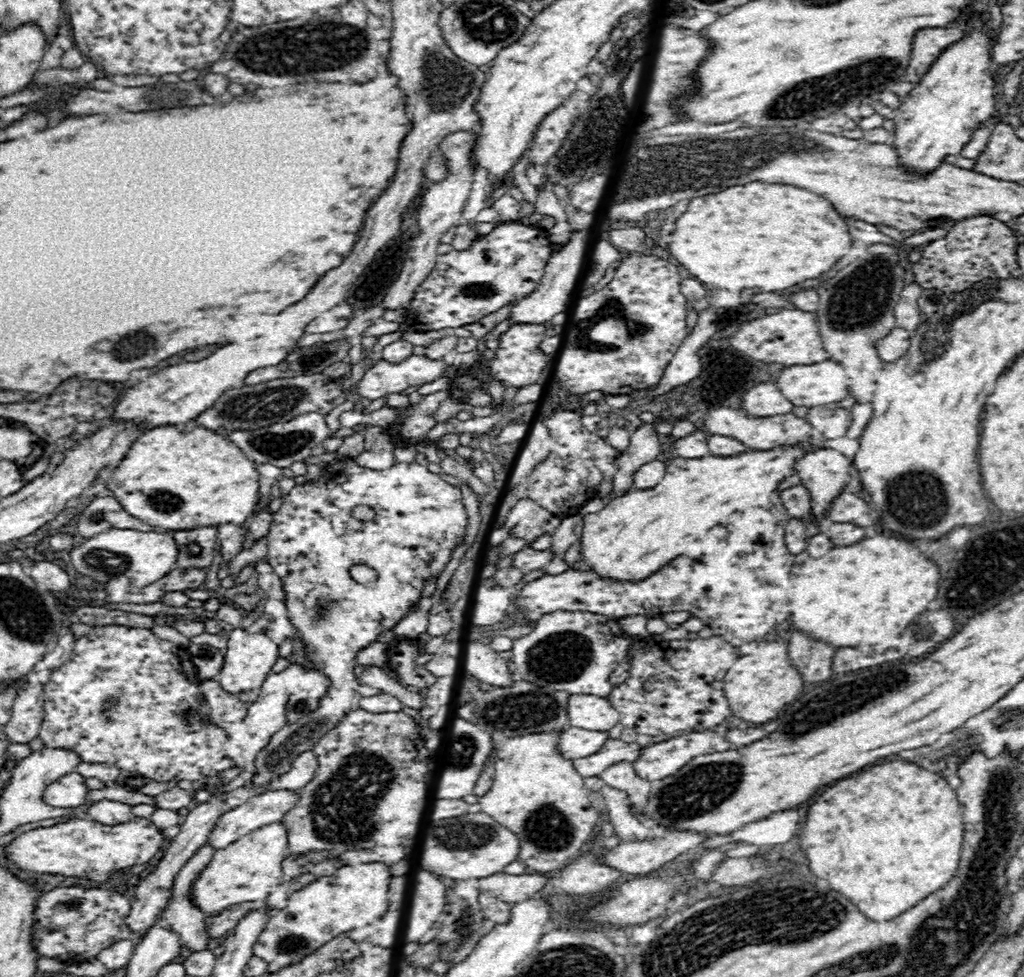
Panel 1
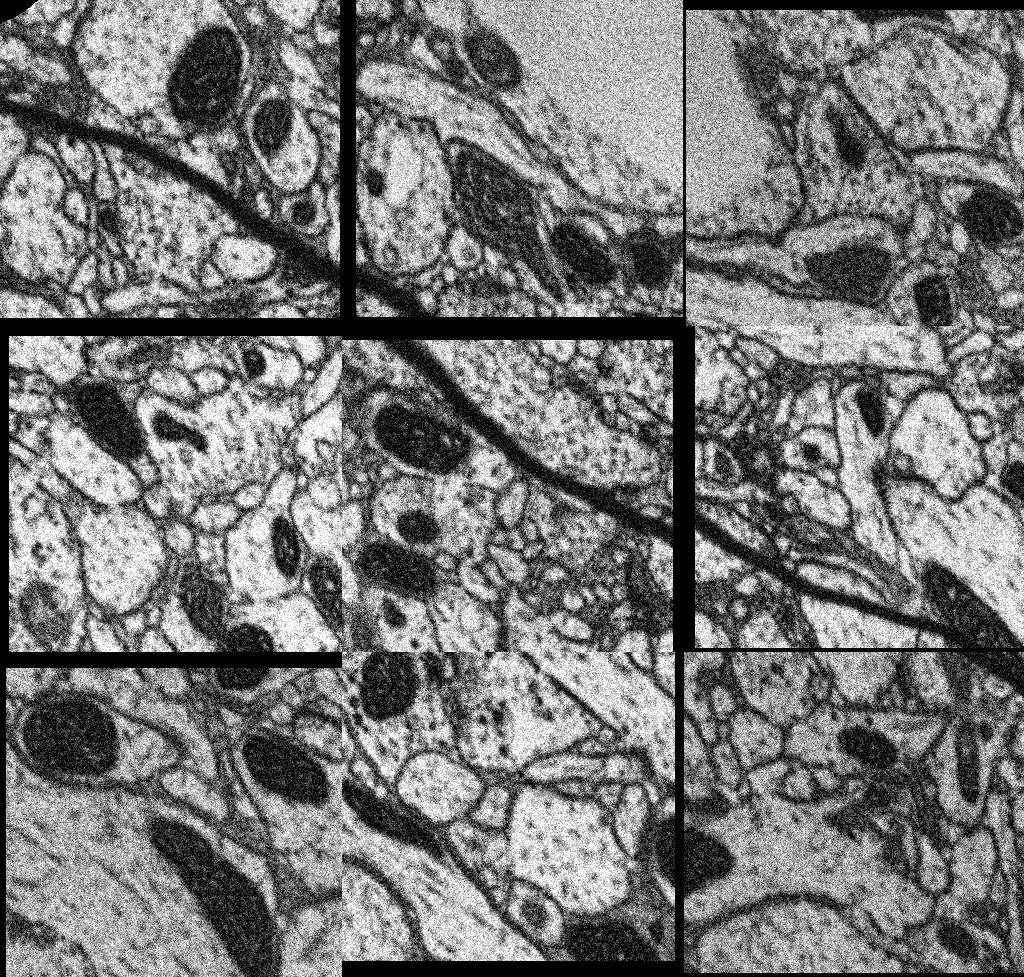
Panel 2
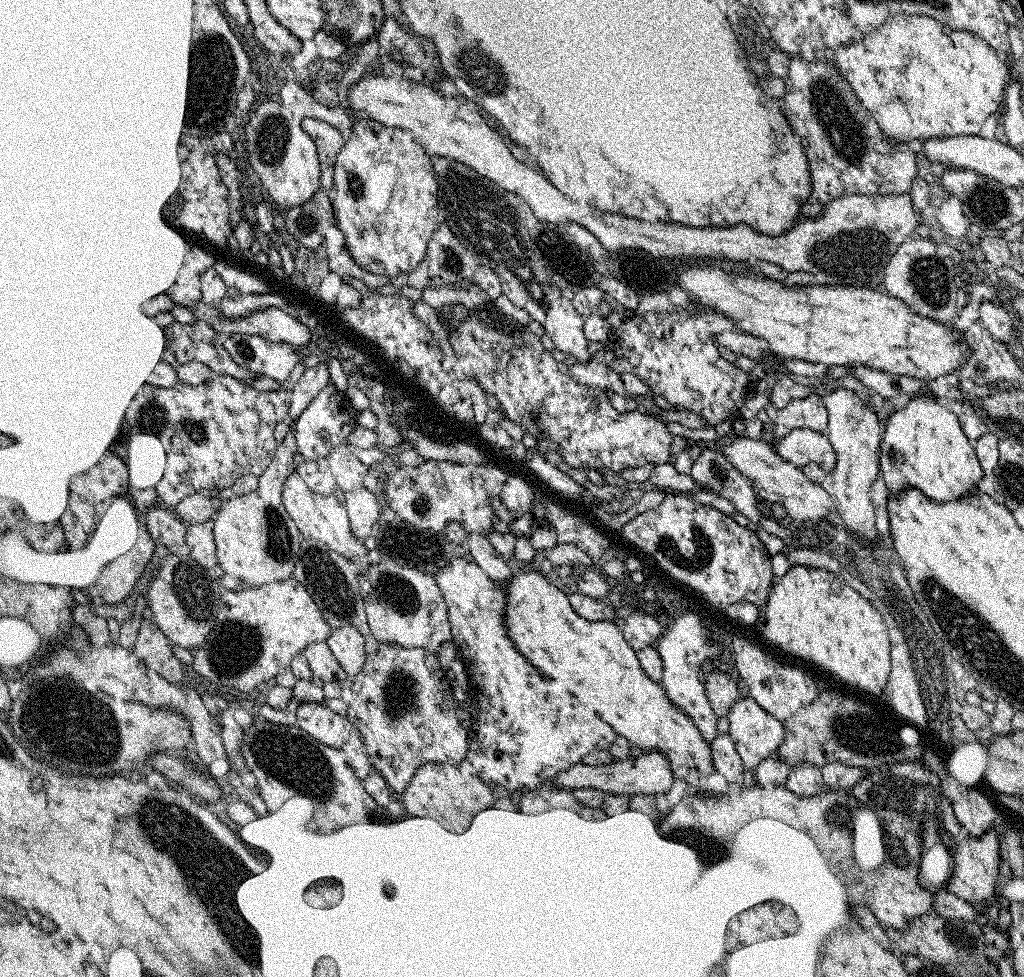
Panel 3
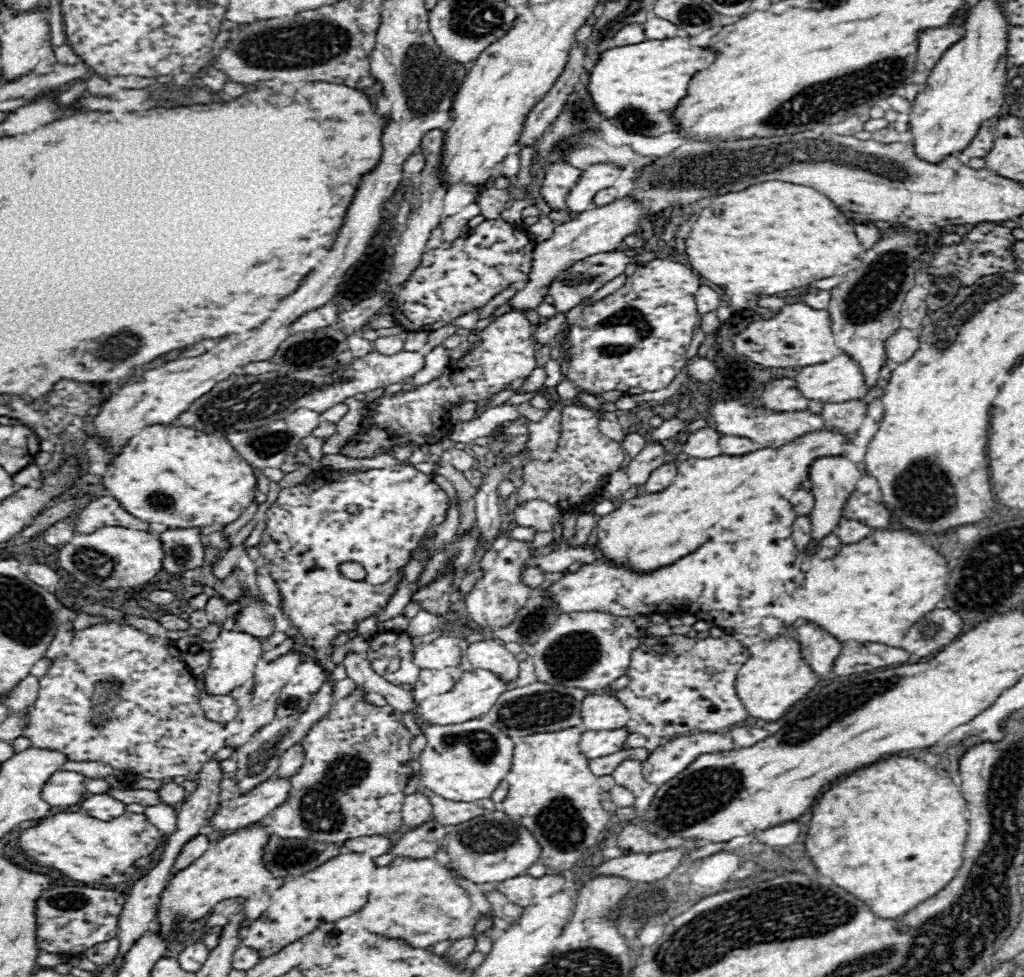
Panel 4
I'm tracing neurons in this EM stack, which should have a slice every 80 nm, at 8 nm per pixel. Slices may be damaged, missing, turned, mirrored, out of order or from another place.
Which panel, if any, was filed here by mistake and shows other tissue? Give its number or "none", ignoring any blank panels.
none

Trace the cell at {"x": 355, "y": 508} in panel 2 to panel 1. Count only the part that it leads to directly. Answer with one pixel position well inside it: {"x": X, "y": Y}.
{"x": 479, "y": 659}

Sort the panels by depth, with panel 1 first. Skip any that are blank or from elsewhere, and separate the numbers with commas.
1, 4, 3, 2

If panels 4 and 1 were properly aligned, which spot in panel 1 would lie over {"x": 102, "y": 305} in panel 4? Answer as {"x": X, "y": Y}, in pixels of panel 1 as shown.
{"x": 109, "y": 307}

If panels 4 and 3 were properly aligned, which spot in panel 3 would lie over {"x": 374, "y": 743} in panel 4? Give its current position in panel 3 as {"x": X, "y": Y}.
{"x": 234, "y": 443}

